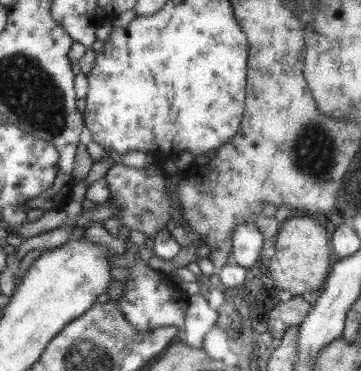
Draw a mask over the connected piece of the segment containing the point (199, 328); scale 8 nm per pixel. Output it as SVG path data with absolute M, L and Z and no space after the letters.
M194 294L188 296L187 308L185 310L184 326L180 332L182 334L182 342L190 348L202 348L202 339L210 330L210 327L216 324L217 312L207 303L207 300L201 295Z

